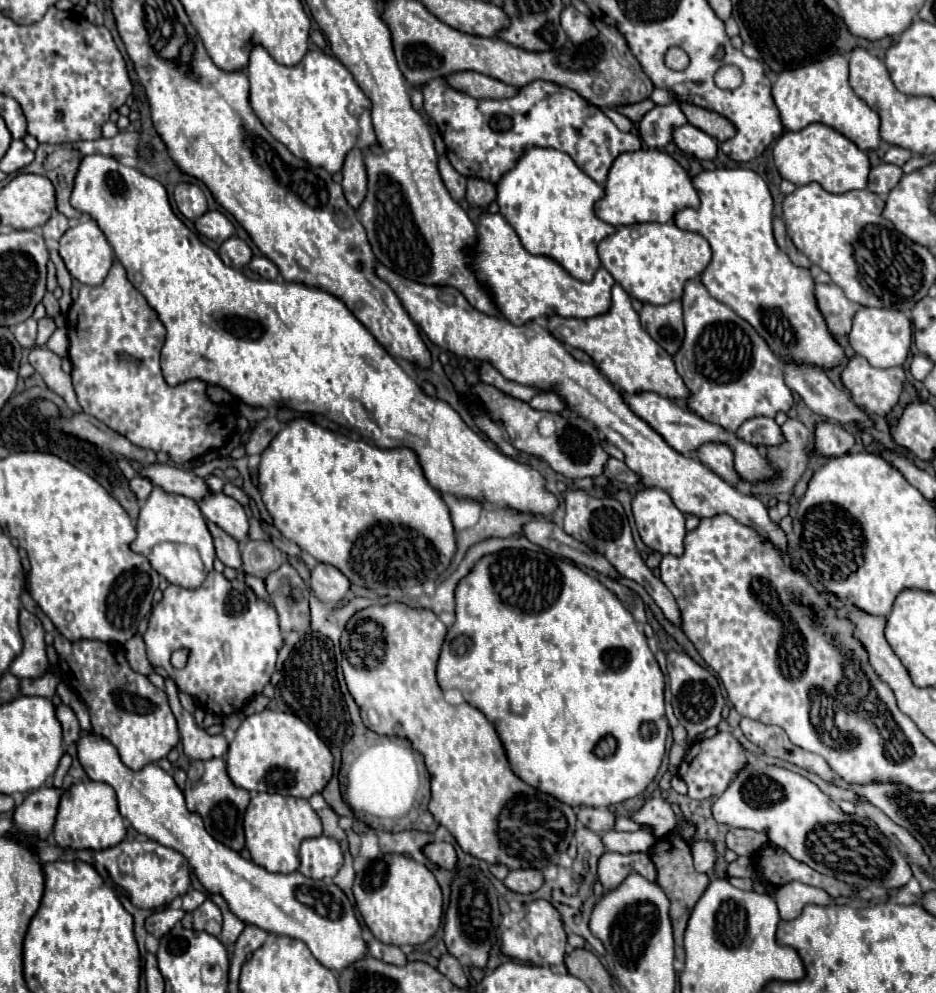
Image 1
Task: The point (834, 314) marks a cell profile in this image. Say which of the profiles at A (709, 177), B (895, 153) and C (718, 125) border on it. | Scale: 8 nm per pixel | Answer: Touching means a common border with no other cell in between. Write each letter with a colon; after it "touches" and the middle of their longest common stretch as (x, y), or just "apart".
A: touches (820, 311)
B: apart
C: apart

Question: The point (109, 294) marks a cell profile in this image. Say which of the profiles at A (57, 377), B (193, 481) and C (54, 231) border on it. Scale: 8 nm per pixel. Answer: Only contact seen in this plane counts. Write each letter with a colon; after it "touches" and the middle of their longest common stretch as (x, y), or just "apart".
A: touches (75, 392)
B: touches (178, 465)
C: apart

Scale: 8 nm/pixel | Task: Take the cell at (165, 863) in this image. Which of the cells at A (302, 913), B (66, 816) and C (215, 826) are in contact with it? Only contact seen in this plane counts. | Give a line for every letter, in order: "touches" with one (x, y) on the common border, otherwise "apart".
A: touches (170, 848)
B: touches (110, 846)
C: apart

